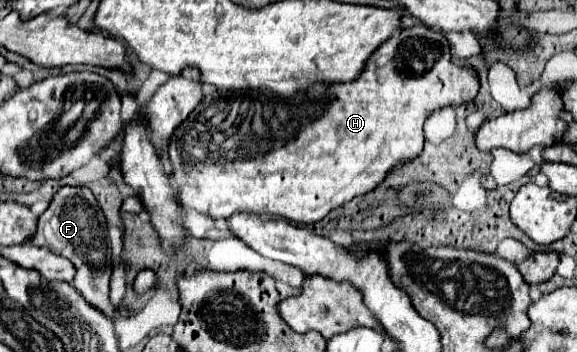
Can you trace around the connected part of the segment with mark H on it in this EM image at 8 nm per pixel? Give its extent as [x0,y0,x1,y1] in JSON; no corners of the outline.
[169,26,479,222]

